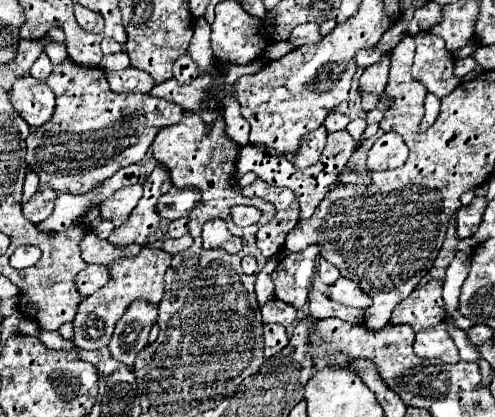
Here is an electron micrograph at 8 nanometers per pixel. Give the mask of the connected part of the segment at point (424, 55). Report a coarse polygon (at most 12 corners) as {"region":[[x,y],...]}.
{"region":[[419,33],[413,77],[435,97],[459,81],[445,41]]}

